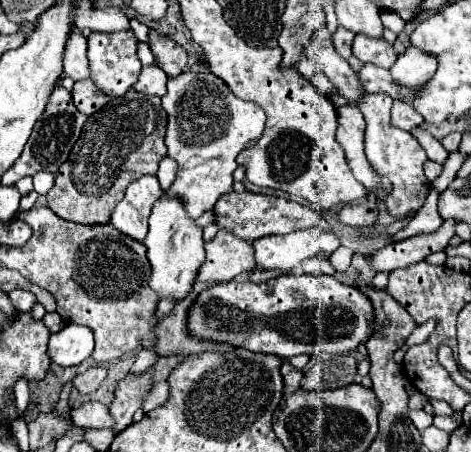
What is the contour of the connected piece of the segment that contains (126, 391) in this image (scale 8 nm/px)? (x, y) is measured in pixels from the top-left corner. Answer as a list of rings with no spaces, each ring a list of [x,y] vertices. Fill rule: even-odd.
[[[151,369],[145,375],[125,377],[123,381],[119,381],[119,387],[115,391],[115,401],[109,407],[109,415],[115,421],[111,427],[115,435],[131,425],[133,413],[139,409],[141,399],[145,395],[145,391],[149,391],[149,387],[151,387]]]

